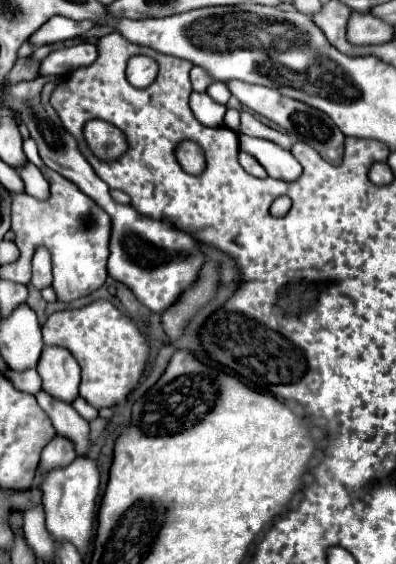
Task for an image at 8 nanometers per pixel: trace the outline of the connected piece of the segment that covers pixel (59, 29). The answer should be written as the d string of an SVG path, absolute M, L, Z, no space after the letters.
M55 16L49 22L45 22L31 38L29 42L33 46L45 46L45 44L55 44L55 42L65 42L75 36L85 34L95 26L93 20L83 20L83 22L73 22L63 16Z

